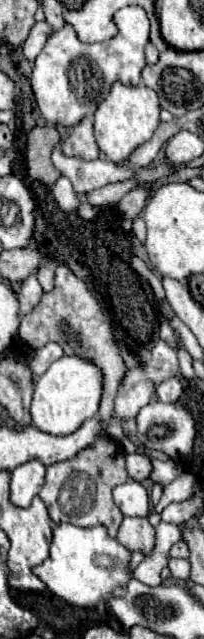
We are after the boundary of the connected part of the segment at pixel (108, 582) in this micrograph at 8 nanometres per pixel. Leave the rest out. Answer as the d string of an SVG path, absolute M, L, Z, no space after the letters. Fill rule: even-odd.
M73 524L53 526L51 556L33 568L33 572L47 584L47 588L79 608L97 608L107 604L113 596L125 596L125 584L133 578L129 568L131 552L105 532L105 526L79 528Z

